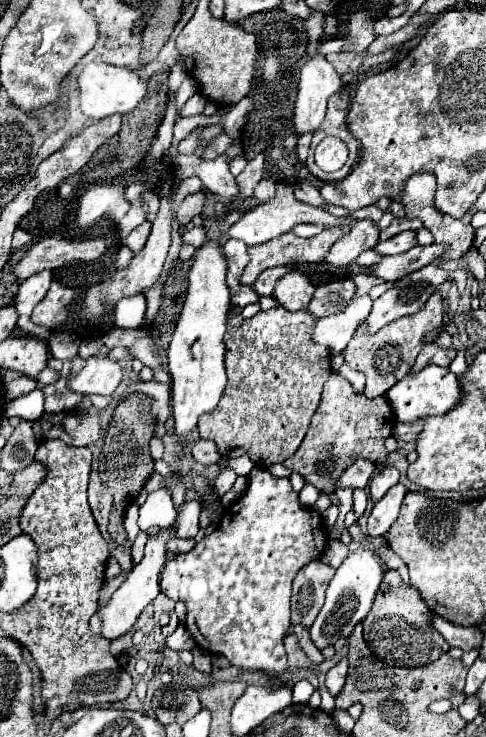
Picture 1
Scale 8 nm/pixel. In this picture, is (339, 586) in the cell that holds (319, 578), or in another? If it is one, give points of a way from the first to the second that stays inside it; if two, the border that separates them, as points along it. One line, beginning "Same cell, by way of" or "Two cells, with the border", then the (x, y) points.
Two cells, with the border (309, 629), (316, 620), (322, 605), (325, 603), (326, 591), (337, 569)

